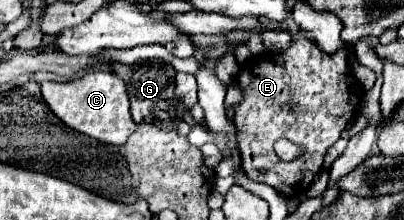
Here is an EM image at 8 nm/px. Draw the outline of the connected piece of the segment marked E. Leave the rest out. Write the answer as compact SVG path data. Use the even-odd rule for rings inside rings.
M301 31L293 33L293 41L287 49L277 53L265 53L265 57L255 59L255 65L243 69L239 73L239 89L243 91L243 101L233 105L233 123L237 131L237 147L241 153L241 163L253 181L267 183L273 189L277 189L283 197L301 197L313 183L315 175L321 171L323 157L327 149L341 139L341 133L349 127L349 123L355 119L353 111L353 93L357 93L357 107L361 103L363 91L355 81L355 75L349 65L349 49L351 45L345 45L337 49L335 53L325 53L315 41L307 39ZM277 139L291 139L295 145L303 147L303 155L293 161L281 161L277 153L273 151L273 143Z

